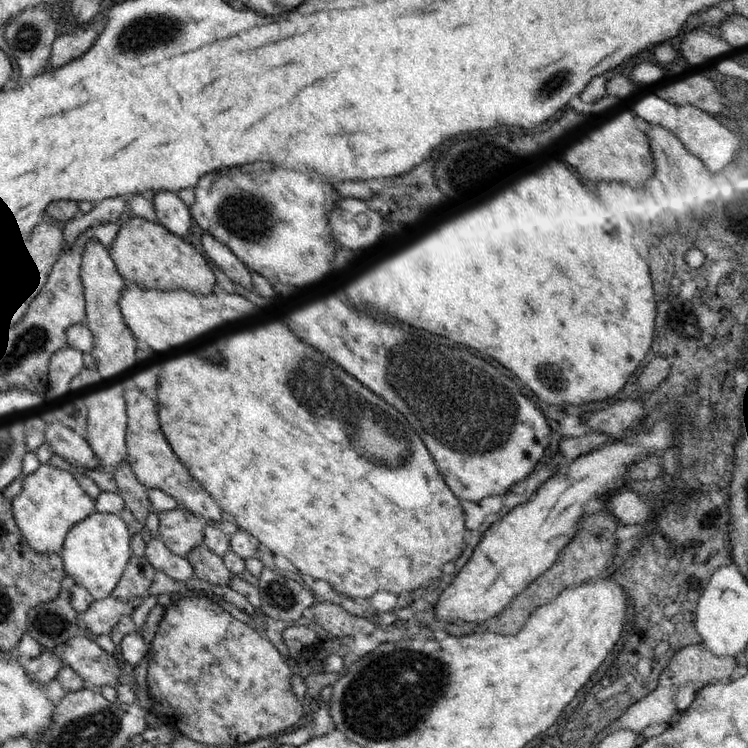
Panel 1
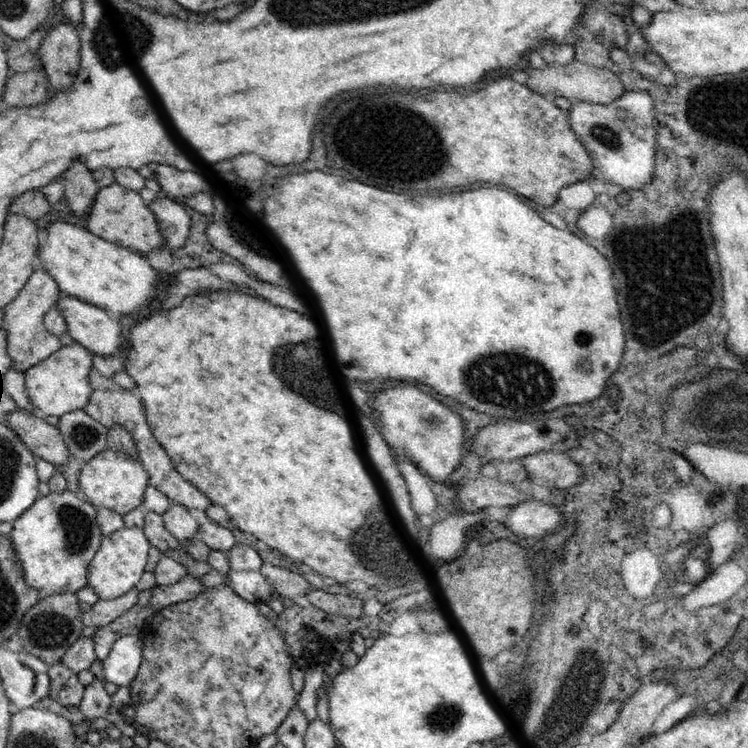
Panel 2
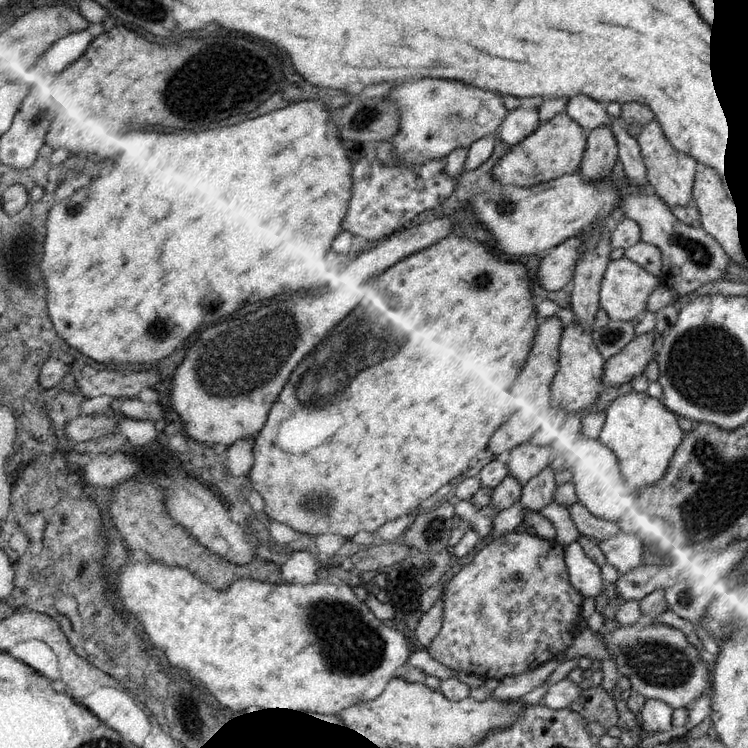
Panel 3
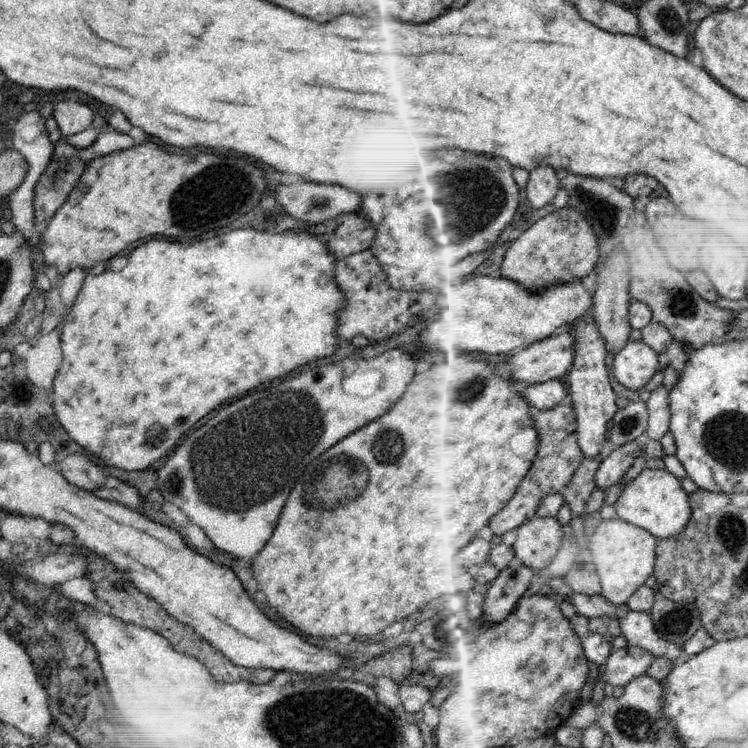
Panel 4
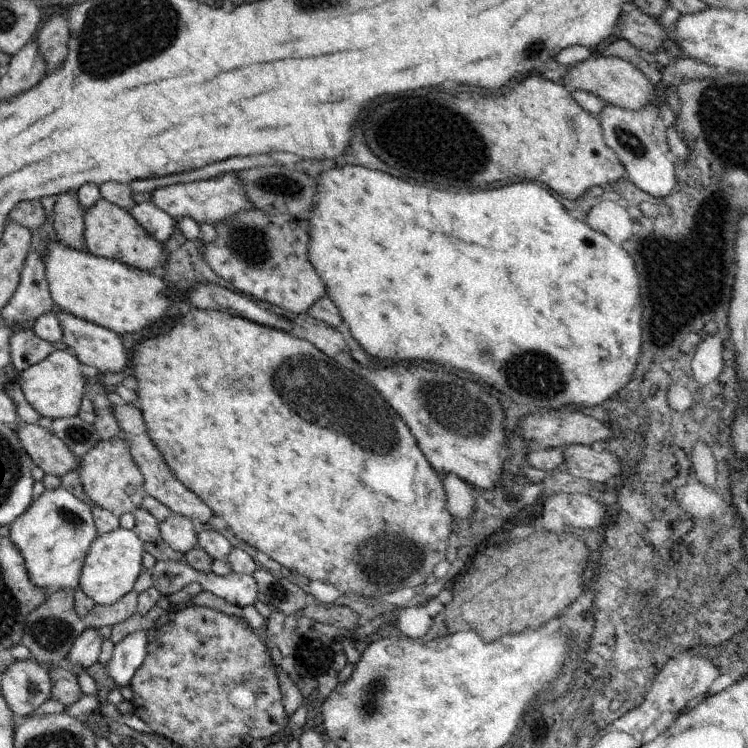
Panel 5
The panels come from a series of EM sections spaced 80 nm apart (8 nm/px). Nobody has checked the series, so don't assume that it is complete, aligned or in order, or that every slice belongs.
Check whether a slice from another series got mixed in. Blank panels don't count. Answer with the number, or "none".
none

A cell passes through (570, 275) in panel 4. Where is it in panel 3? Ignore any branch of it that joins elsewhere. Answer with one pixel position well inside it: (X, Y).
(557, 149)

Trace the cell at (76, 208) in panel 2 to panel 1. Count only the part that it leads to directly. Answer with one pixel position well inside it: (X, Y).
(112, 349)

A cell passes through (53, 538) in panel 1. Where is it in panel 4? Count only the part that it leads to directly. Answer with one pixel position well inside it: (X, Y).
(656, 501)

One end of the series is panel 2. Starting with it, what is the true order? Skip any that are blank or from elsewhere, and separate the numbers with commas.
2, 5, 3, 1, 4

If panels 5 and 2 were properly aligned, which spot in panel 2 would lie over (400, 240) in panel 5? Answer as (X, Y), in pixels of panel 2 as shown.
(381, 251)

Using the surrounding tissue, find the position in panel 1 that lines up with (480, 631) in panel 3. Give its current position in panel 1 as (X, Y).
(237, 697)

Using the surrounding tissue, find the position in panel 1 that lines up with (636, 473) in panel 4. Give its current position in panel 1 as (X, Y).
(78, 465)

